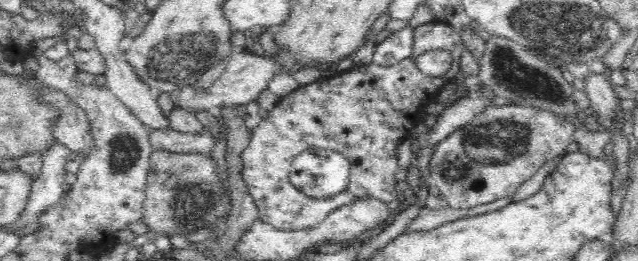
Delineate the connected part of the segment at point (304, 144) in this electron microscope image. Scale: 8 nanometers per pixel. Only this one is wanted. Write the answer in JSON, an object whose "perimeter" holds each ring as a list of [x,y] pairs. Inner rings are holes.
{"perimeter":[[[434,22],[415,27],[415,44],[413,54],[405,60],[393,66],[371,65],[352,67],[349,70],[337,73],[333,76],[322,77],[314,83],[297,87],[287,98],[278,100],[273,110],[269,111],[267,119],[263,119],[258,126],[251,130],[251,140],[243,154],[243,183],[251,195],[259,211],[258,218],[273,227],[285,231],[297,231],[315,228],[323,222],[330,212],[344,204],[351,204],[353,201],[363,197],[375,197],[387,201],[399,198],[397,194],[396,173],[398,153],[397,148],[405,139],[412,139],[423,127],[427,114],[424,114],[426,107],[434,103],[436,95],[454,76],[459,72],[459,62],[463,56],[462,36],[455,27],[445,22]],[[429,50],[450,50],[452,65],[450,70],[443,76],[434,77],[425,75],[417,66],[417,56],[429,52]],[[315,148],[333,150],[347,159],[350,164],[349,184],[343,192],[329,198],[313,198],[306,196],[298,190],[287,178],[288,165],[292,164],[295,158],[307,150]]]}

